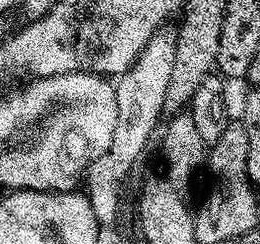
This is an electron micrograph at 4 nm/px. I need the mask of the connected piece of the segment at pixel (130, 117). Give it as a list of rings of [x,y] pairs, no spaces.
[[[161,30],[142,49],[134,65],[122,73],[114,83],[118,97],[118,121],[114,124],[114,137],[110,137],[110,149],[102,157],[88,166],[82,183],[94,209],[94,217],[102,225],[112,223],[120,215],[120,198],[124,195],[124,182],[132,171],[132,166],[140,159],[140,154],[148,145],[152,130],[161,122],[160,114],[165,114],[166,89],[170,85],[170,73],[174,70],[176,36],[171,30]]]

